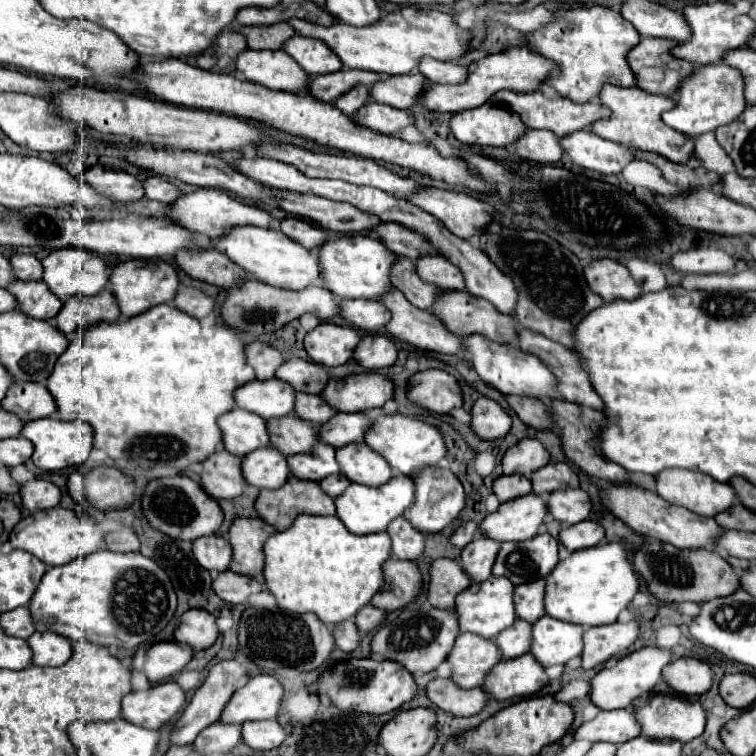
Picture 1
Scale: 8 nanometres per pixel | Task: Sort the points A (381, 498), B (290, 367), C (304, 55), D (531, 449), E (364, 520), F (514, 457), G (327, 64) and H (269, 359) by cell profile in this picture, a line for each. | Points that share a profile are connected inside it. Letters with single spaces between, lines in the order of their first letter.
A E
B
C G
D F
H

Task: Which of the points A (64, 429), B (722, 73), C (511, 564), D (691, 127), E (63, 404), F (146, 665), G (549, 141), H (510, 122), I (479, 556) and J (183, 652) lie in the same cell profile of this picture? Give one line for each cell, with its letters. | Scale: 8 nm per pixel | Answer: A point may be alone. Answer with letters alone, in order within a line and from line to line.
A
B D
C
E
F J
G
H
I

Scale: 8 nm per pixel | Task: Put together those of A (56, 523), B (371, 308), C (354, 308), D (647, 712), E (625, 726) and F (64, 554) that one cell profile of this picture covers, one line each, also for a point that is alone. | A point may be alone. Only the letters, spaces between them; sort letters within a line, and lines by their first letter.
A F
B C
D
E

